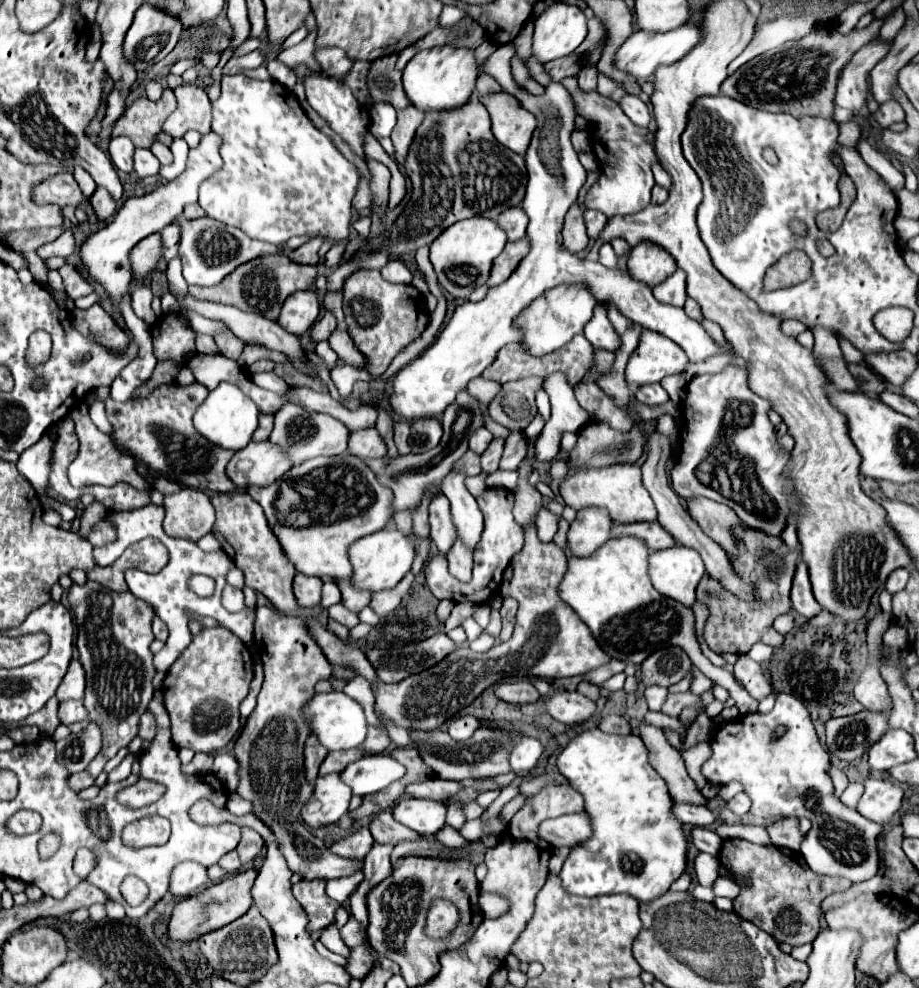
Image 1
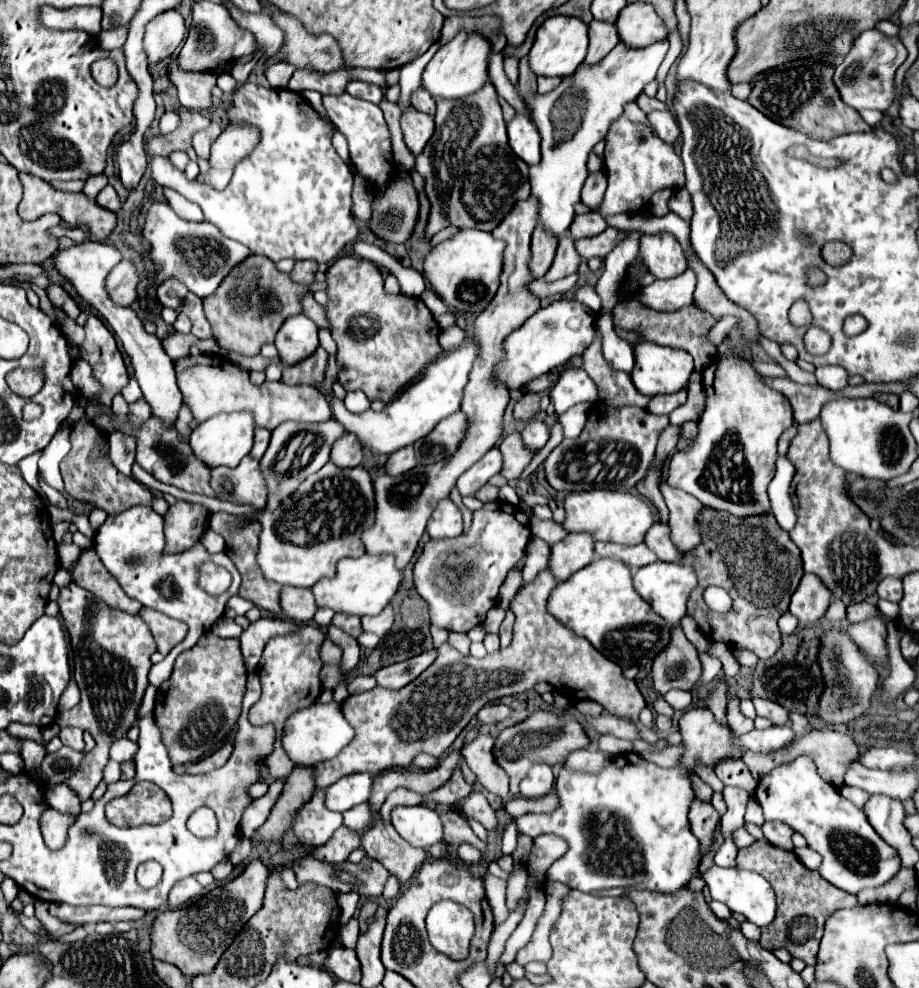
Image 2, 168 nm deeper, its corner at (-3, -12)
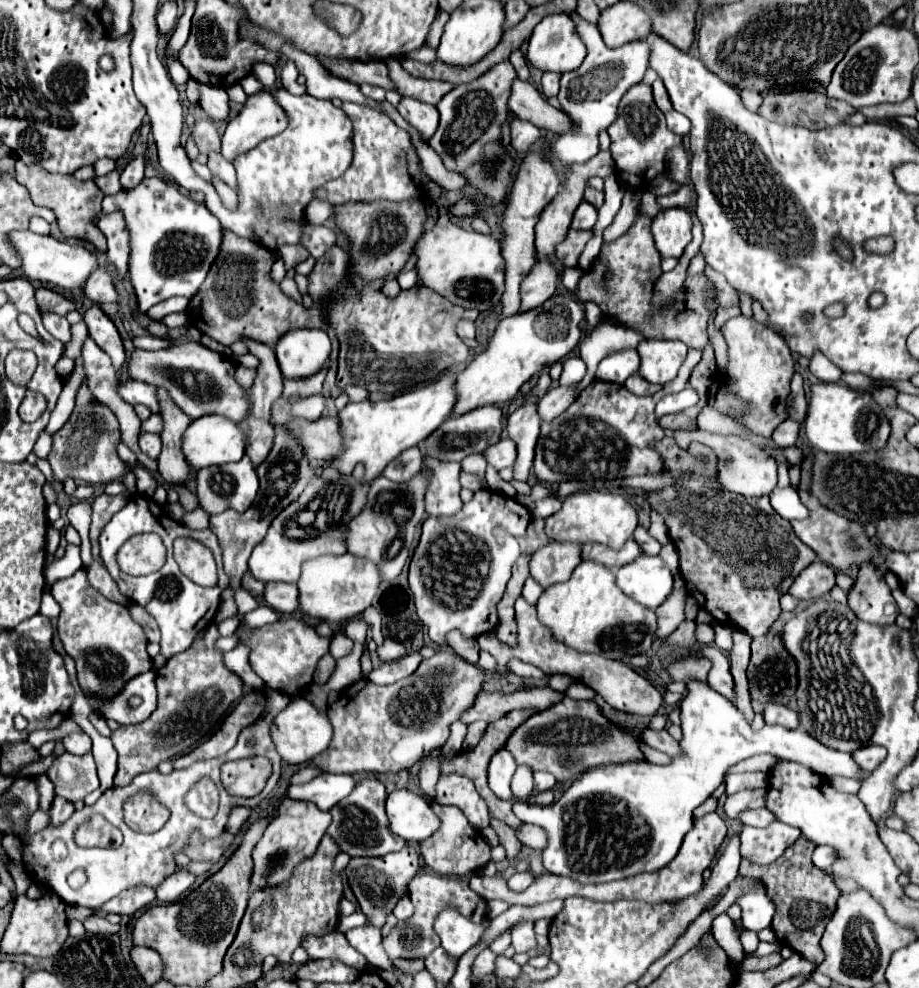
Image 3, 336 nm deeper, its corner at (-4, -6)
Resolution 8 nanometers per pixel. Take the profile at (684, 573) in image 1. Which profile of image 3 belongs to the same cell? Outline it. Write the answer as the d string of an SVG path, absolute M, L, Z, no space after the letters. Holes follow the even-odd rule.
M641 554L635 562L619 568L617 586L635 602L655 610L673 590L673 574L659 556Z

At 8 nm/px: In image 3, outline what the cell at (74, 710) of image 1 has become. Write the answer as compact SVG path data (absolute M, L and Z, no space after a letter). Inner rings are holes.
M73 732L73 734L63 738L63 746L65 746L67 752L81 756L81 754L91 750L91 738L87 734L83 734L83 732Z

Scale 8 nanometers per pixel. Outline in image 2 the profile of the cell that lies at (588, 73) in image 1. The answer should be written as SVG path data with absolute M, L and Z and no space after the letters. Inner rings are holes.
M592 20L588 24L588 38L590 38L590 48L588 48L588 56L584 60L588 64L602 60L620 42L616 26L598 22L598 20Z

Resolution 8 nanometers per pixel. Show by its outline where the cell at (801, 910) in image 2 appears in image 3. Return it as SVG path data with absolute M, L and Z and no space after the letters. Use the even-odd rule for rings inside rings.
M801 836L783 852L783 856L779 856L775 862L767 866L759 866L749 858L743 858L739 874L759 878L767 886L767 892L771 894L771 900L777 906L775 918L771 922L777 940L787 942L805 960L819 964L823 962L823 950L819 946L819 940L823 936L825 924L829 922L835 910L835 902L841 892L827 872L811 864L813 850L815 850L815 844L811 844L807 838ZM793 934L795 934L795 940L793 940Z

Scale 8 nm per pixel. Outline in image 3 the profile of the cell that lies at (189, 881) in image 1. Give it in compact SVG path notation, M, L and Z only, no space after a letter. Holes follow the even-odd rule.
M181 870L171 874L171 878L167 878L167 882L163 882L157 890L157 900L163 904L173 904L177 900L181 900L181 896L193 886L195 882L195 874Z

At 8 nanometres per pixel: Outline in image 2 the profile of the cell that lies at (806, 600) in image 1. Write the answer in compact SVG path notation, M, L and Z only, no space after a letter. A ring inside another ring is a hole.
M804 574L790 600L790 612L800 620L802 626L812 626L826 614L830 602L832 596L826 584L822 584L822 580L818 580L814 574Z

